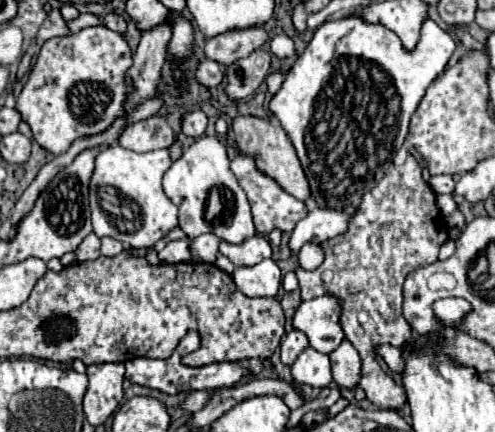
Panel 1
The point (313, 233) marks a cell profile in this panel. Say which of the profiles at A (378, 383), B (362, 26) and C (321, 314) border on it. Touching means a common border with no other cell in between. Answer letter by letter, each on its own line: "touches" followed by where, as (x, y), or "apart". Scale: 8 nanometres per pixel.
A: touches (339, 233)
B: touches (327, 207)
C: apart

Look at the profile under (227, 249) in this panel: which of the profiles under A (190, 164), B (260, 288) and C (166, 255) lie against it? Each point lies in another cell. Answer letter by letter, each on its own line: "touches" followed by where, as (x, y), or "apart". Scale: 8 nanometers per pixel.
A: touches (240, 241)
B: touches (254, 263)
C: apart

